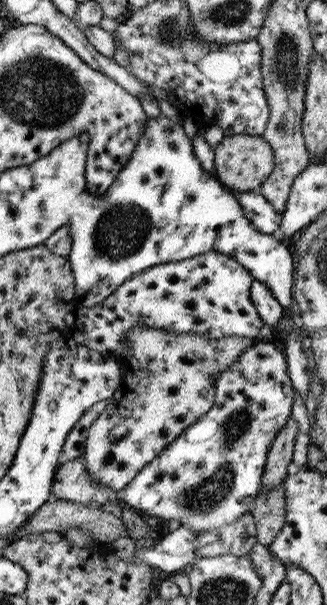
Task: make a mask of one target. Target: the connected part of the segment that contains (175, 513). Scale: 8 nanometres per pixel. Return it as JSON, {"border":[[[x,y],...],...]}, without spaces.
{"border":[[[258,342],[245,350],[239,360],[216,377],[216,398],[207,414],[166,445],[119,492],[127,505],[144,516],[175,521],[176,527],[186,526],[193,532],[215,531],[240,519],[249,503],[256,500],[271,444],[291,417],[293,386],[288,370],[281,346]]]}

